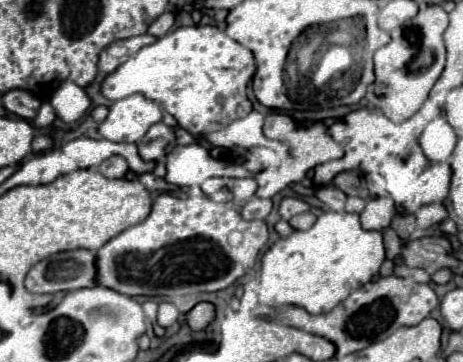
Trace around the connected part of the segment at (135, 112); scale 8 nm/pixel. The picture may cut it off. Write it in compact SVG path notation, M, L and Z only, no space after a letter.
M134 94L112 102L108 118L98 124L98 132L102 138L112 142L138 142L152 124L162 120L162 116L162 106Z

